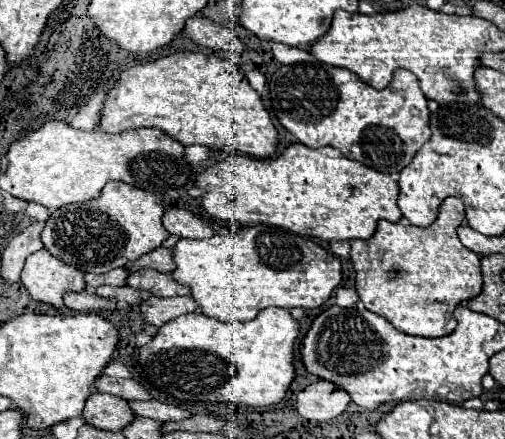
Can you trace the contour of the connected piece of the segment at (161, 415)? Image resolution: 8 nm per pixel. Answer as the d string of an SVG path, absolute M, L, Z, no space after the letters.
M129 401L129 407L133 407L133 413L137 417L149 417L149 419L155 419L155 421L179 421L179 419L185 419L189 417L189 413L185 409L179 409L179 407L173 407L173 405L167 405L167 403L161 403L161 401Z

